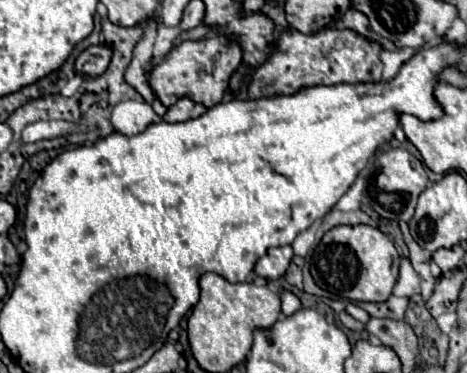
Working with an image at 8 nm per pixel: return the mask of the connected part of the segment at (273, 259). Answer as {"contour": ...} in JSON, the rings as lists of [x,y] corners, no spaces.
{"contour":[[[278,246],[278,248],[268,250],[264,254],[264,258],[260,258],[256,262],[258,276],[262,276],[266,280],[276,280],[276,278],[284,276],[284,272],[286,272],[292,256],[294,256],[292,246]]]}

